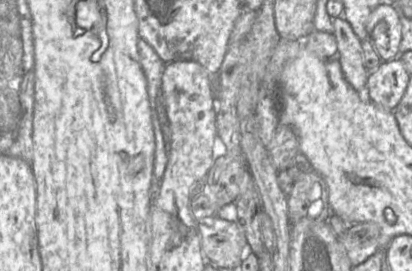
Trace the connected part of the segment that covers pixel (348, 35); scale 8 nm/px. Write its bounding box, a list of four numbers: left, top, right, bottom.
[332,17,371,102]

